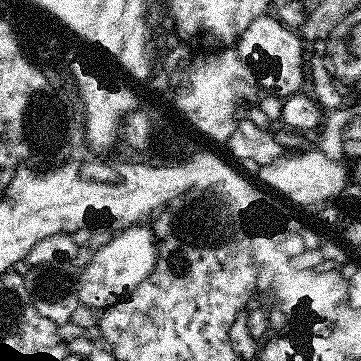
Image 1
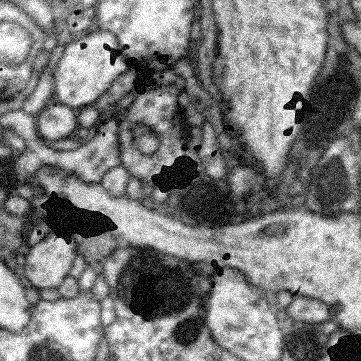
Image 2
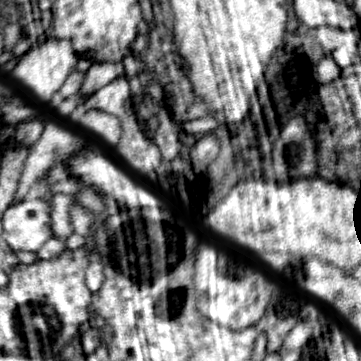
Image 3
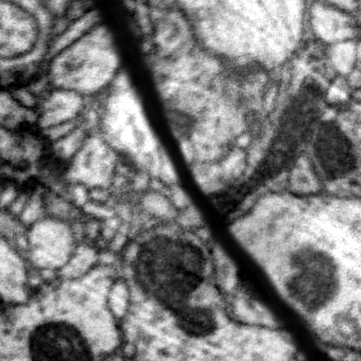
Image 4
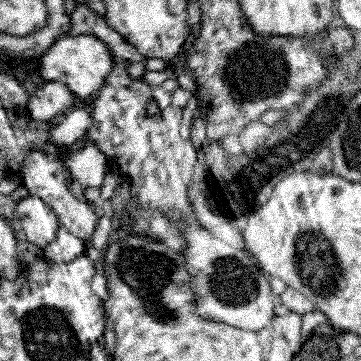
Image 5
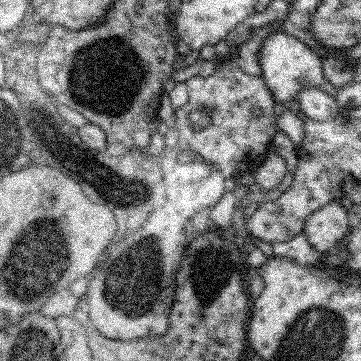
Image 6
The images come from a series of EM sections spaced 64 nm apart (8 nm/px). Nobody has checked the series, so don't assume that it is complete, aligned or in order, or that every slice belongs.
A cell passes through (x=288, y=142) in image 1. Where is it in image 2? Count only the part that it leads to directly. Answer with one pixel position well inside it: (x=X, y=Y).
(x=69, y=143)

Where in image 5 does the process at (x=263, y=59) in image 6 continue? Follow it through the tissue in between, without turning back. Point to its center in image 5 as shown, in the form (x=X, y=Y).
(x=78, y=64)

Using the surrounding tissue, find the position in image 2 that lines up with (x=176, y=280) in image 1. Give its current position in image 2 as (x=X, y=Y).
(x=188, y=342)

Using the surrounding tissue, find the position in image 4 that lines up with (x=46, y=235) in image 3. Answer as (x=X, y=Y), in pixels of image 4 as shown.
(x=73, y=254)

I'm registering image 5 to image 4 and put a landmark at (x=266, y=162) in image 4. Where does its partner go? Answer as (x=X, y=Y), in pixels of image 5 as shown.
(x=287, y=146)

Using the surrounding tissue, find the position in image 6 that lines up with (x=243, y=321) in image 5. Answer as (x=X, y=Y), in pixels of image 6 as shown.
(x=120, y=330)

